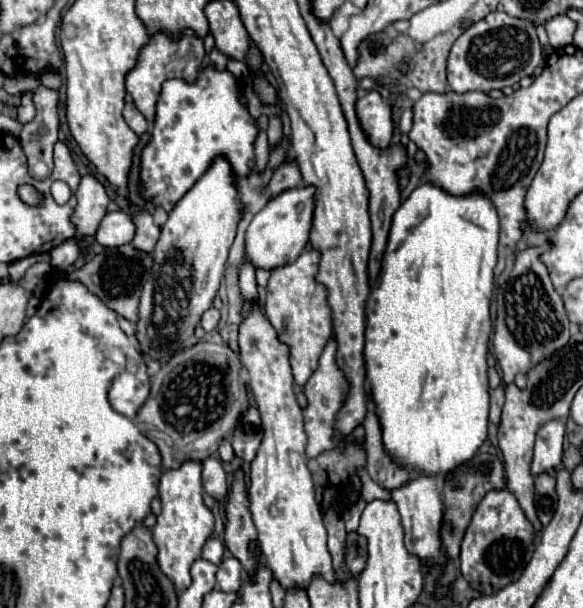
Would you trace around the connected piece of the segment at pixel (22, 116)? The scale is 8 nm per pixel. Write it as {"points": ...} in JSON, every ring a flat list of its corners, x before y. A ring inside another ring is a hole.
{"points":[[23,93,21,105,19,105,19,109,17,109,17,121,19,121,21,125,25,125,25,123,29,123,33,117,35,117,35,107,33,107,31,95,29,95,29,93]]}

